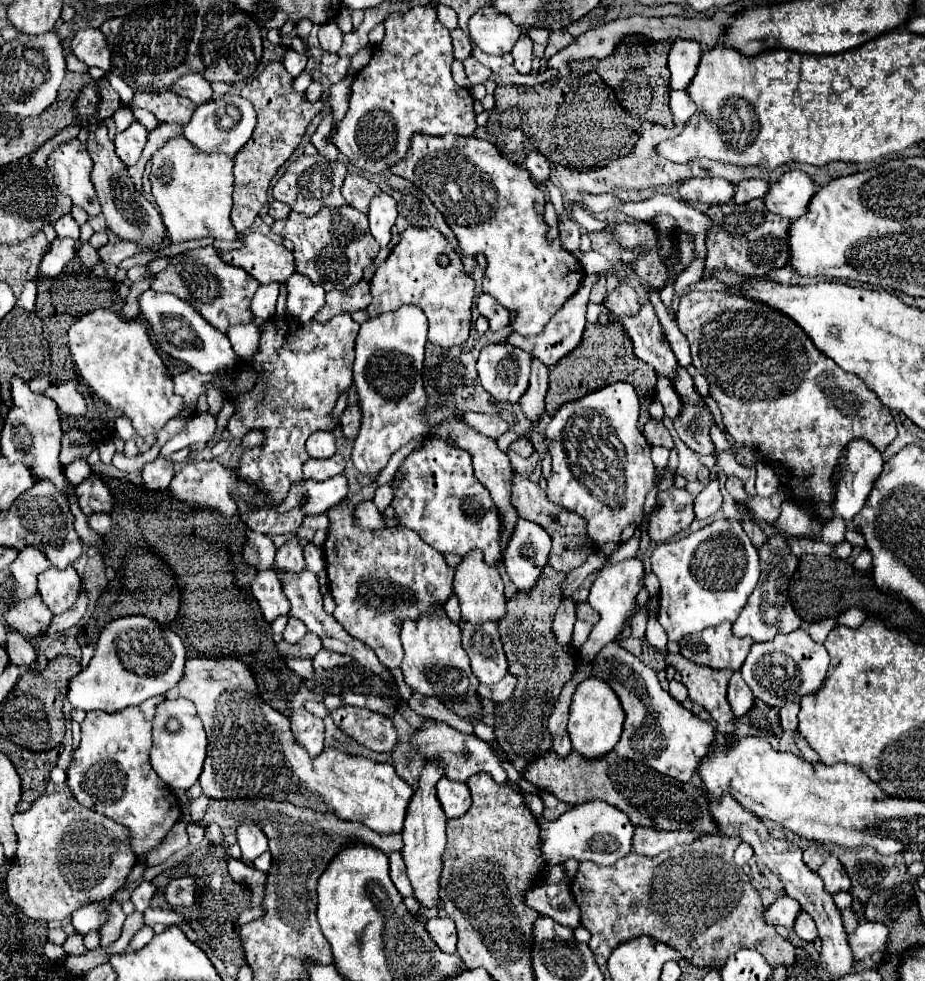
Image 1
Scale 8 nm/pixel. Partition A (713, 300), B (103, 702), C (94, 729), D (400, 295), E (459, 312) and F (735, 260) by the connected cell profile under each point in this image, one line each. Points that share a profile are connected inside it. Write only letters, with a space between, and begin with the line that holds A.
A
B
C
D E
F

